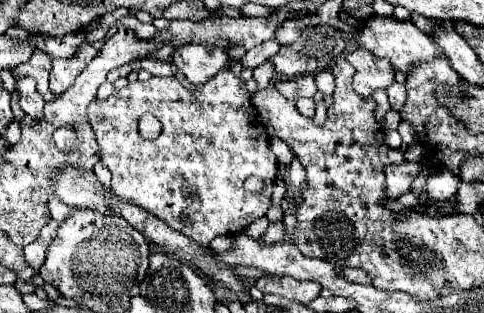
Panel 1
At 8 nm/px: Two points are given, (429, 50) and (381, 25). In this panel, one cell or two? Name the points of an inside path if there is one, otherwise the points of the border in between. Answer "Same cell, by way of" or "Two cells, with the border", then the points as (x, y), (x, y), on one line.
Same cell, by way of (387, 28)

